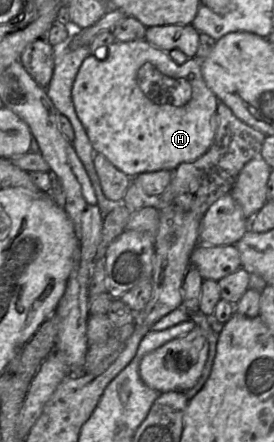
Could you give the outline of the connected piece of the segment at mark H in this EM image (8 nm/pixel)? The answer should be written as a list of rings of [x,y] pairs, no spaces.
[[[146,40],[120,42],[115,41],[106,48],[103,53],[90,54],[81,64],[72,86],[72,101],[78,118],[83,124],[90,143],[96,153],[102,154],[117,169],[130,178],[145,172],[160,170],[173,171],[182,163],[193,162],[201,157],[211,146],[217,129],[217,106],[218,99],[207,87],[201,72],[201,59],[192,58],[182,64],[176,61],[183,60],[174,55],[152,46]]]

